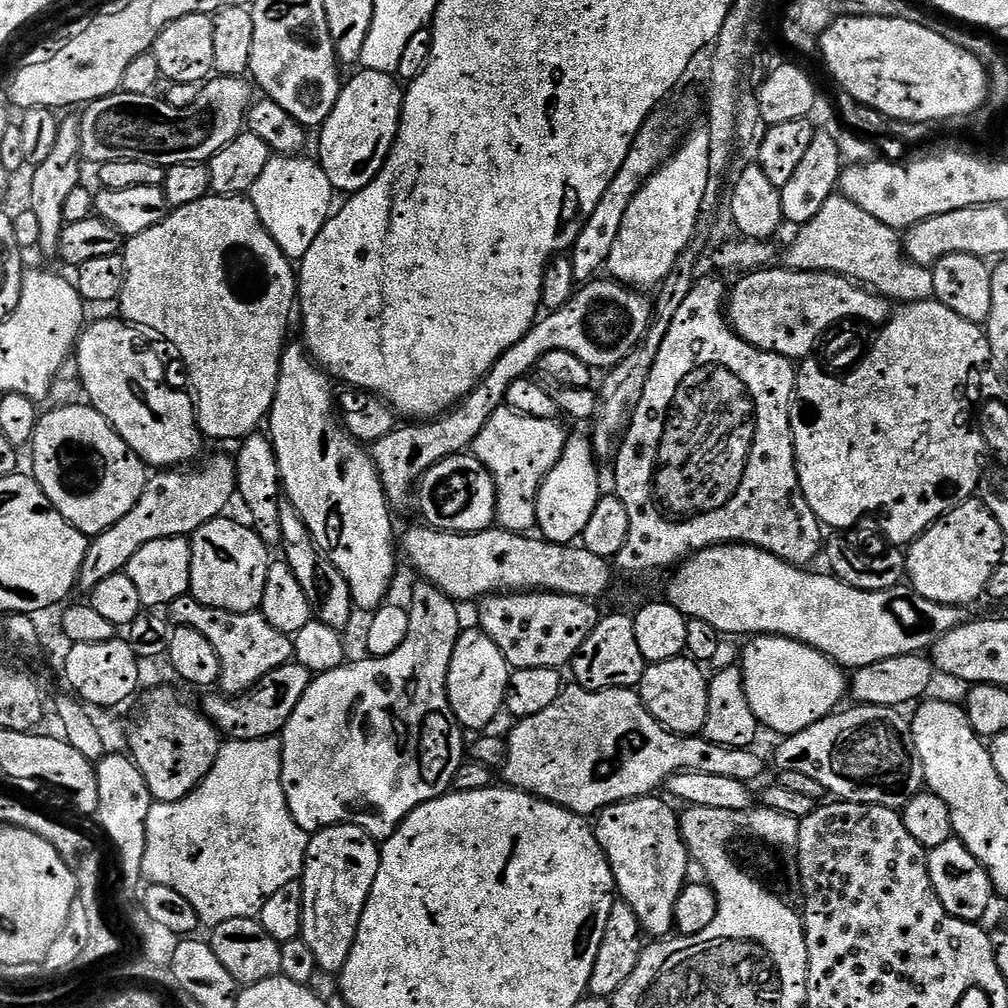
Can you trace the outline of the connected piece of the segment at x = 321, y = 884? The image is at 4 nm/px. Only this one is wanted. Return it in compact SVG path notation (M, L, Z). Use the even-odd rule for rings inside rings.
M331 824L321 832L311 833L304 859L302 883L304 886L304 926L302 938L310 950L314 950L314 962L321 973L339 974L350 958L350 946L358 934L358 922L362 910L368 901L374 878L380 865L381 845L373 840L372 835L353 824Z

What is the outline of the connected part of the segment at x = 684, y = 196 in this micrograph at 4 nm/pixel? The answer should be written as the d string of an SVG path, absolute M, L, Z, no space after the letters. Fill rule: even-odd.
M707 142L681 143L676 153L634 194L622 218L618 242L610 250L606 272L611 279L637 290L652 290L667 278L678 254L687 248L694 234L710 176L709 155Z

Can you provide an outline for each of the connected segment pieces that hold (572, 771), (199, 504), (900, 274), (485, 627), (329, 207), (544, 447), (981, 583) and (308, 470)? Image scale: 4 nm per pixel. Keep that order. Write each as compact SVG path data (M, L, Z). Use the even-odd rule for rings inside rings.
M579 686L565 687L561 691L560 697L554 702L554 706L546 706L546 710L542 710L542 714L534 714L525 720L516 720L513 723L512 733L506 736L508 747L508 759L502 767L504 774L503 783L509 788L517 788L519 792L528 792L532 796L538 797L540 800L549 800L551 804L557 804L572 812L575 816L583 816L585 818L595 817L606 806L617 804L618 802L626 802L633 800L639 796L650 796L657 791L656 787L667 785L668 779L676 772L701 772L702 774L719 774L722 778L734 778L745 782L753 782L764 772L764 760L752 748L731 748L730 746L718 746L718 742L710 742L705 740L703 735L679 736L676 732L669 732L667 728L663 728L658 721L653 718L646 710L646 706L642 702L639 691L630 688L611 688L610 690L602 690L601 692L591 692Z
M231 455L212 456L201 468L191 468L157 471L142 490L142 498L138 498L130 514L118 518L114 526L91 537L86 558L82 558L78 581L81 593L91 593L92 588L103 579L110 578L110 574L125 571L130 558L134 558L146 542L175 536L191 537L206 522L215 520L225 511L224 507L237 495L235 459Z
M833 194L811 222L797 232L800 233L793 238L792 245L785 252L783 249L783 267L793 268L795 272L839 272L900 304L933 299L931 267L909 260L897 229L878 222L874 214L866 214L862 206L850 202L842 194Z
M510 592L485 596L479 601L480 621L478 627L485 632L502 650L502 658L506 658L509 669L557 670L571 665L578 654L582 642L594 630L598 619L597 605L591 600L583 600L580 596L563 596L557 592Z
M273 155L250 193L254 210L258 210L258 218L262 218L262 226L266 226L270 238L278 242L282 254L293 262L300 261L306 250L314 246L314 238L318 238L334 211L334 189L330 178L326 178L326 170L322 170L315 159L307 160L305 156Z
M505 406L496 411L494 418L490 418L486 422L486 426L482 426L482 432L472 443L471 455L480 459L482 466L486 466L486 470L496 483L495 523L506 532L528 534L536 528L536 495L539 494L540 484L560 459L566 439L566 431L564 432L563 426L558 423L555 419L543 420L542 418L524 416Z
M973 498L951 508L906 548L906 580L930 602L969 606L988 591L990 574L1005 559L1006 533L998 526L987 503Z
M289 343L280 355L278 390L274 394L272 411L266 421L266 428L269 428L267 431L276 451L276 464L280 467L282 492L294 506L302 522L306 522L320 551L336 567L338 574L346 578L353 605L357 609L375 610L389 599L398 565L398 548L397 545L396 548L392 545L393 513L390 511L380 475L372 465L369 449L357 441L339 419L336 421L336 412L332 409L332 388L328 385L329 377L325 369L297 344Z

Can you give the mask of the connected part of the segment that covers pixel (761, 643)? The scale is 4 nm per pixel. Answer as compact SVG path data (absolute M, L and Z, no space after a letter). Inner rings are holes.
M757 636L745 644L738 667L744 675L750 710L765 729L777 732L777 737L798 734L841 707L840 699L846 696L845 673L818 650L784 636Z

